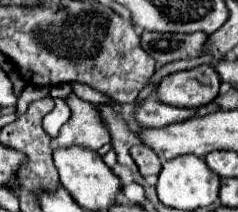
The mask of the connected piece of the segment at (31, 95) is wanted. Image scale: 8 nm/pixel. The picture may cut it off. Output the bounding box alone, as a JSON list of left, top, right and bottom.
[17,84,50,116]

